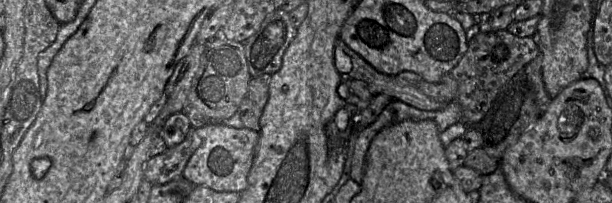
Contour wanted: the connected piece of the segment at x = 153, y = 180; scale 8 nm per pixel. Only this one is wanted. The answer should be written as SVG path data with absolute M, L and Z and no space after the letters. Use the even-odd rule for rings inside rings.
M191 127L183 142L147 159L143 167L144 178L152 185L163 185L183 176L189 158L200 143L200 137Z

